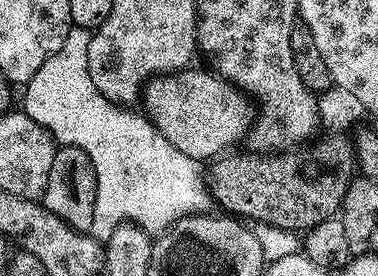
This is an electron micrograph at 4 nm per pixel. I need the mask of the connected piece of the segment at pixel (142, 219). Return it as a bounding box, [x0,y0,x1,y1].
[22,25,204,242]

